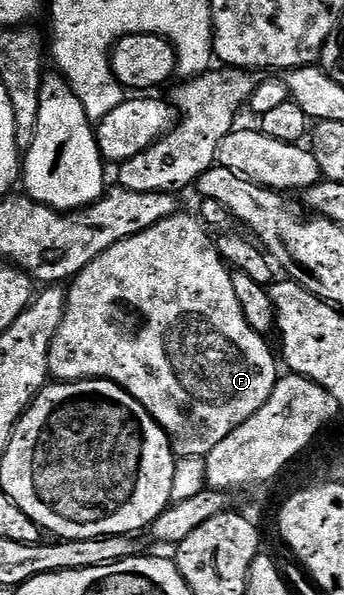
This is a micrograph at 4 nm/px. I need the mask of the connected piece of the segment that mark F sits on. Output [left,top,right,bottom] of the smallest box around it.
[48,211,280,458]

